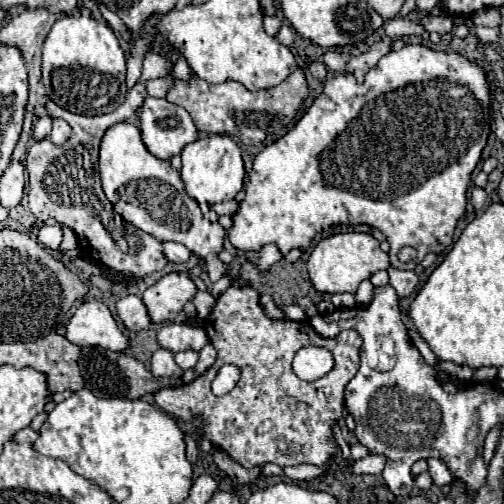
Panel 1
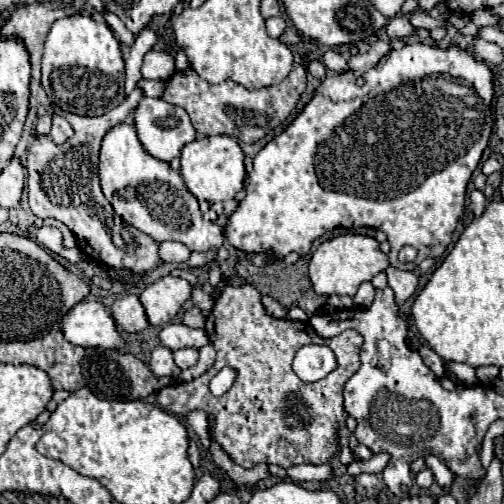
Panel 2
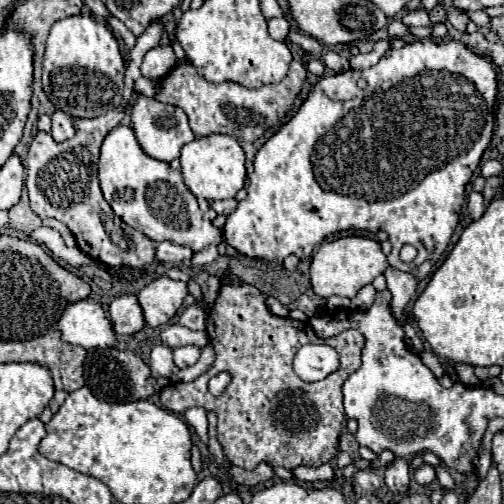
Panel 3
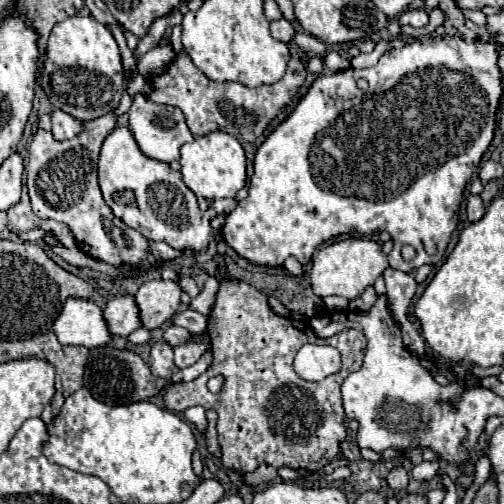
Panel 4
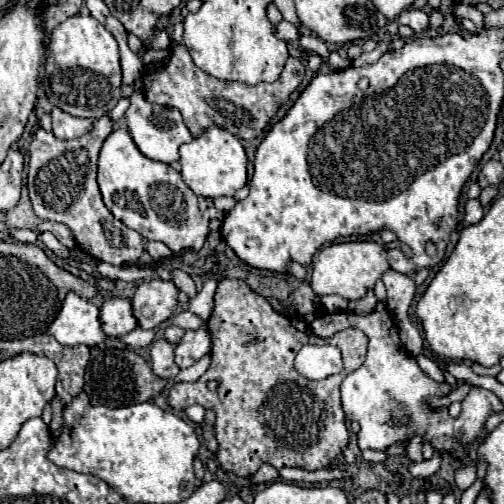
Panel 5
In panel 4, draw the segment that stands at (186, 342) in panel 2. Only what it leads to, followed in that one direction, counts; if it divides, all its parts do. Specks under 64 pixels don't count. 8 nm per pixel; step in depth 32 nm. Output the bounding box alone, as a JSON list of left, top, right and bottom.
[162,324,194,348]

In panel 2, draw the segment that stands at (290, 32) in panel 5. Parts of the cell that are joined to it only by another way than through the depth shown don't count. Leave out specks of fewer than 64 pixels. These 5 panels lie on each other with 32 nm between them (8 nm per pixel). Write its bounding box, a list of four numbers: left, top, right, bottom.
[266,16,286,38]

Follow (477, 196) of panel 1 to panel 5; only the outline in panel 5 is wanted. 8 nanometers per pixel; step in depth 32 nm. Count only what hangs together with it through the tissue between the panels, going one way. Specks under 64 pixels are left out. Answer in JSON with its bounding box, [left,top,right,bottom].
[464,198,484,224]

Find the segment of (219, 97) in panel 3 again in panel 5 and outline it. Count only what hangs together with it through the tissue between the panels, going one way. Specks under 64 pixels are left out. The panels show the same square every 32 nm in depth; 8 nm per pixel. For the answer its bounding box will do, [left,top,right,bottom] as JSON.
[144,42,304,140]

